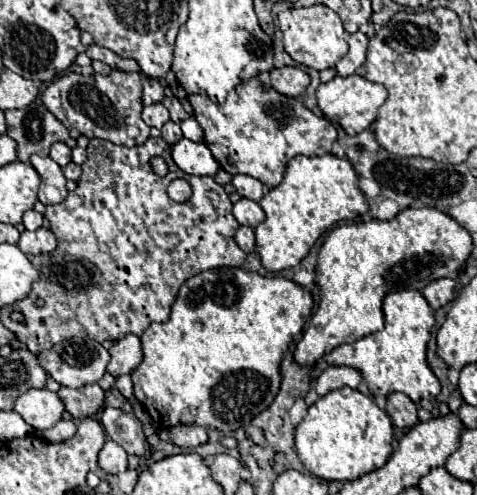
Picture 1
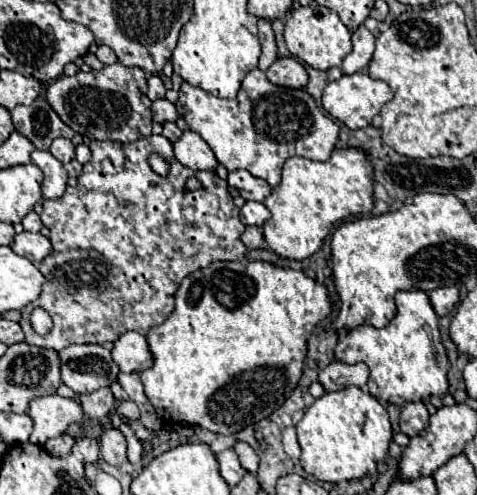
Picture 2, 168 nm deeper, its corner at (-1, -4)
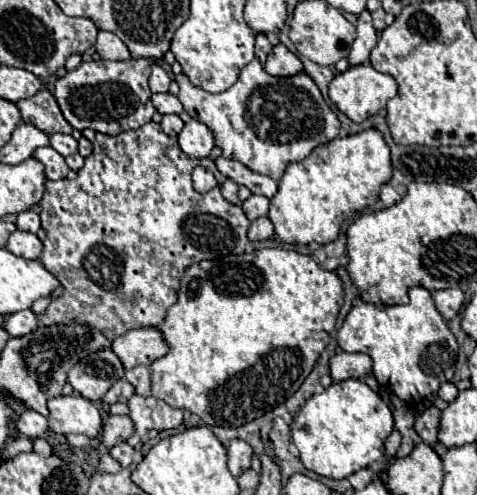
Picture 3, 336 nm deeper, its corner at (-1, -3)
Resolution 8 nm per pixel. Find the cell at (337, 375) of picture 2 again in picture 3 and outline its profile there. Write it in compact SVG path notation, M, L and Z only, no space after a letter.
M340 349L330 359L330 375L336 383L344 379L360 379L370 369L372 369L372 359L366 353L346 353Z

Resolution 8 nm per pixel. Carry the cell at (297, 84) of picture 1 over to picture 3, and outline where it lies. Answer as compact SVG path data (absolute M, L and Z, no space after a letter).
M282 43L272 47L272 51L264 63L264 69L274 77L290 77L290 75L304 71L302 61L292 51L288 51Z

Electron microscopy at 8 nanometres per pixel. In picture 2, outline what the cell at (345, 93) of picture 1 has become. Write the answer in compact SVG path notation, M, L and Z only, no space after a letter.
M356 72L352 76L342 76L340 80L330 82L322 94L322 106L330 116L334 116L342 124L346 124L350 130L360 130L360 128L370 126L372 118L376 114L380 114L380 108L388 100L392 100L392 96L394 94L386 82L372 80L366 72Z

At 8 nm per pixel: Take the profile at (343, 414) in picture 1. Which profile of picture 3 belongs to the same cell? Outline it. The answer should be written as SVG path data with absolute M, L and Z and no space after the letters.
M346 379L332 383L302 405L296 423L292 425L292 441L298 447L300 461L306 469L330 479L344 479L382 459L384 441L392 429L392 411L378 393L358 379Z

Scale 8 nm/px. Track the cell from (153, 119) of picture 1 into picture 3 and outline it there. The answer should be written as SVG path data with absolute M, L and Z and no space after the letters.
M154 93L154 95L152 95L152 103L154 103L154 107L156 107L162 115L166 115L166 113L176 113L176 115L180 115L180 113L182 113L182 103L178 101L178 97L174 97L174 95L170 95L170 93Z

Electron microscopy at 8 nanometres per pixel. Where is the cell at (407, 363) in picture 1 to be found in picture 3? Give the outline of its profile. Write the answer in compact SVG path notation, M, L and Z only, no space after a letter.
M412 287L410 289L410 303L408 305L374 305L374 303L354 303L348 317L344 319L344 325L338 331L338 345L348 353L368 353L374 359L372 373L378 379L380 385L388 387L392 385L392 393L398 395L406 403L420 403L432 393L438 391L438 387L444 381L450 381L454 375L456 355L458 355L458 343L448 325L444 323L442 315L438 313L432 293L424 287Z

